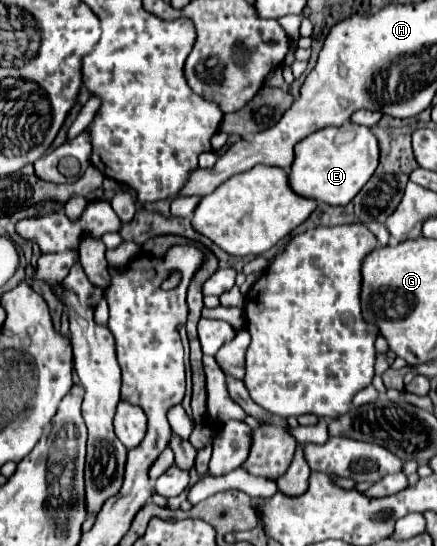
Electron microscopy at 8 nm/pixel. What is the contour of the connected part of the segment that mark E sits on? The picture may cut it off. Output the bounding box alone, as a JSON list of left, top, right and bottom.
[288,122,378,206]

